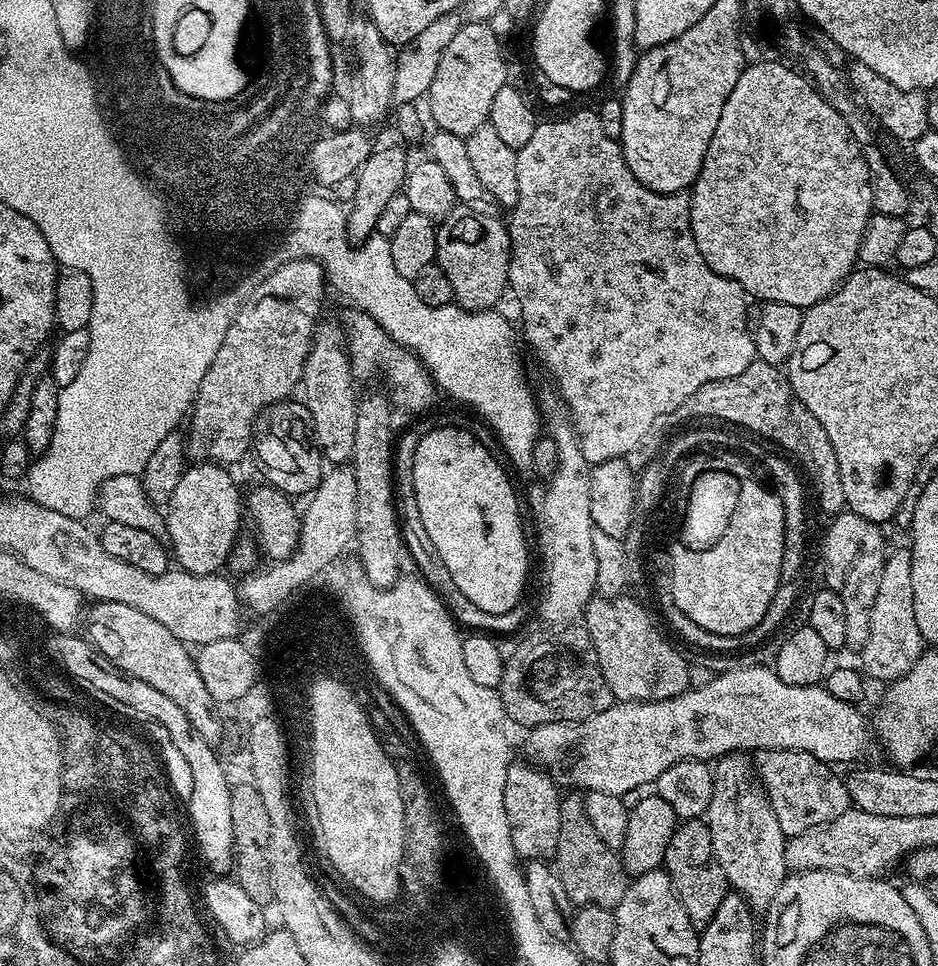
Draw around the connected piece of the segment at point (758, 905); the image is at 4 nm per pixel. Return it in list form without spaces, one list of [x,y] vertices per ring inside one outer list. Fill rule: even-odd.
[[[730,752],[721,756],[714,764],[714,794],[706,813],[708,830],[713,840],[713,850],[717,863],[722,866],[731,891],[743,896],[752,907],[753,913],[767,913],[774,902],[774,894],[784,885],[789,875],[788,857],[786,855],[786,837],[782,826],[778,826],[778,817],[770,806],[767,794],[758,783],[758,777],[744,752]]]

